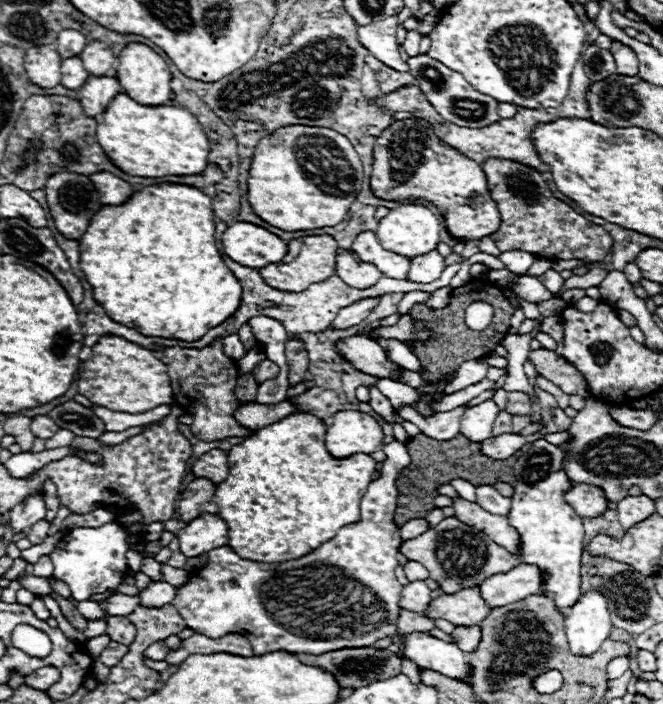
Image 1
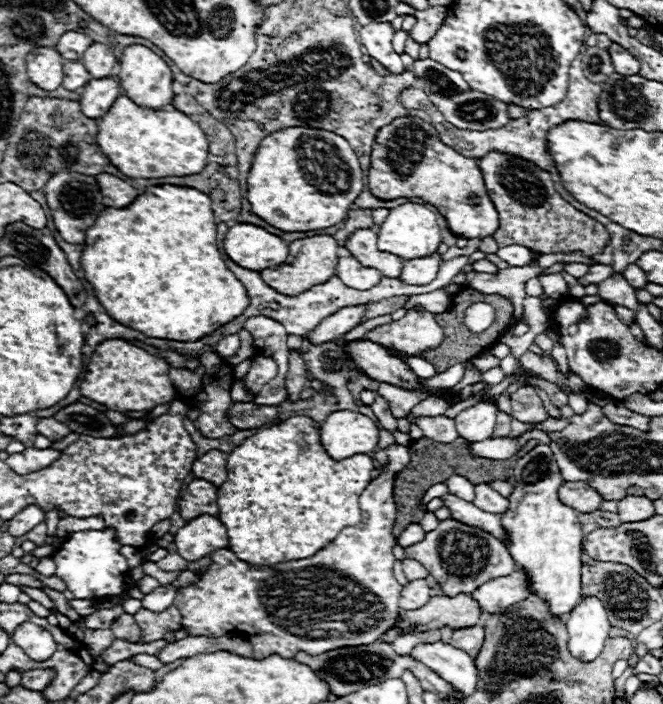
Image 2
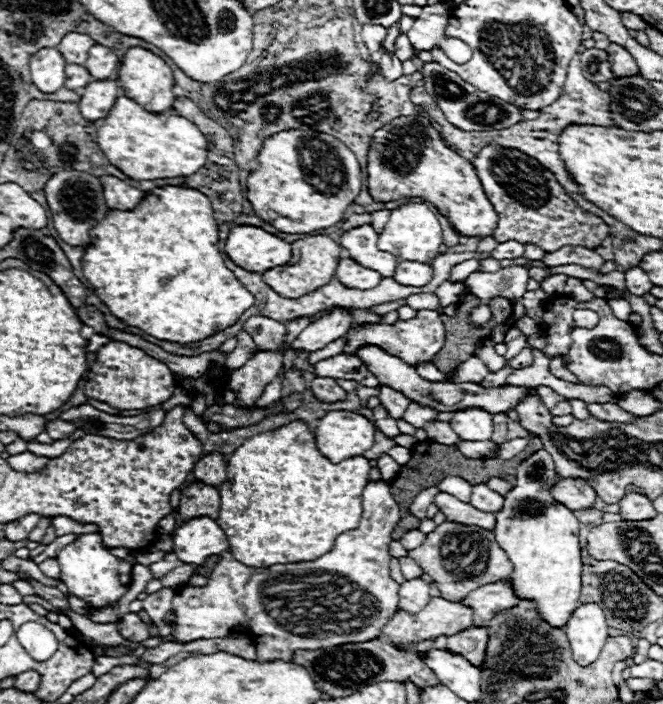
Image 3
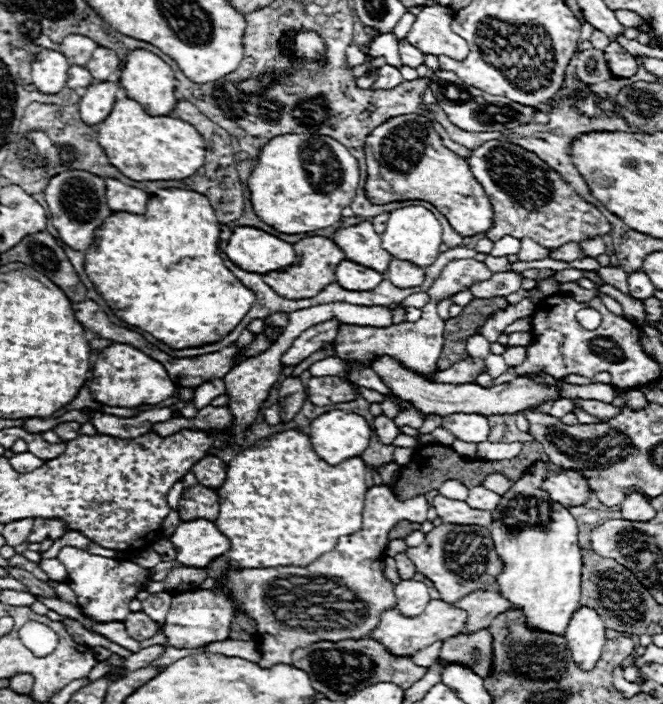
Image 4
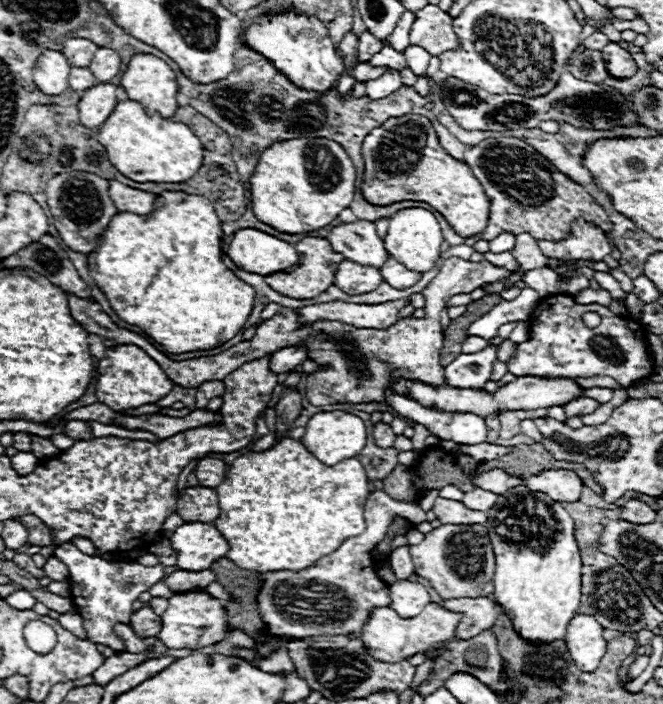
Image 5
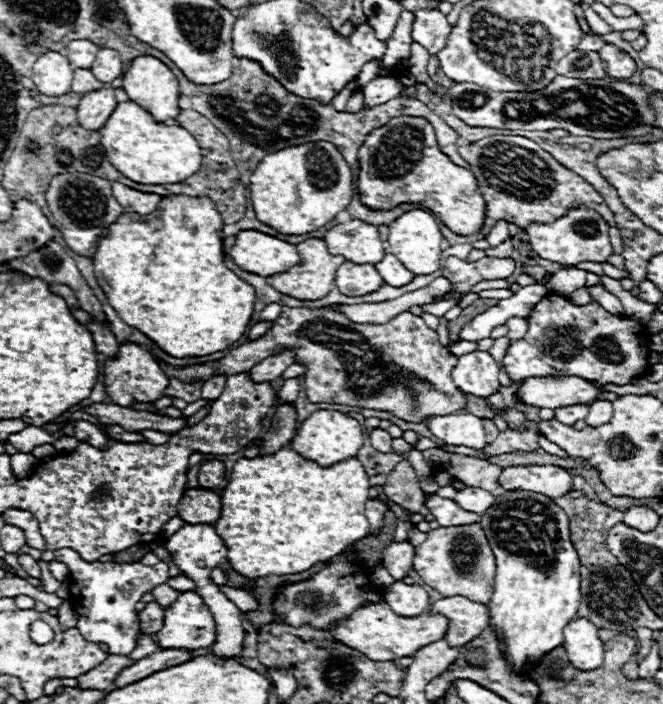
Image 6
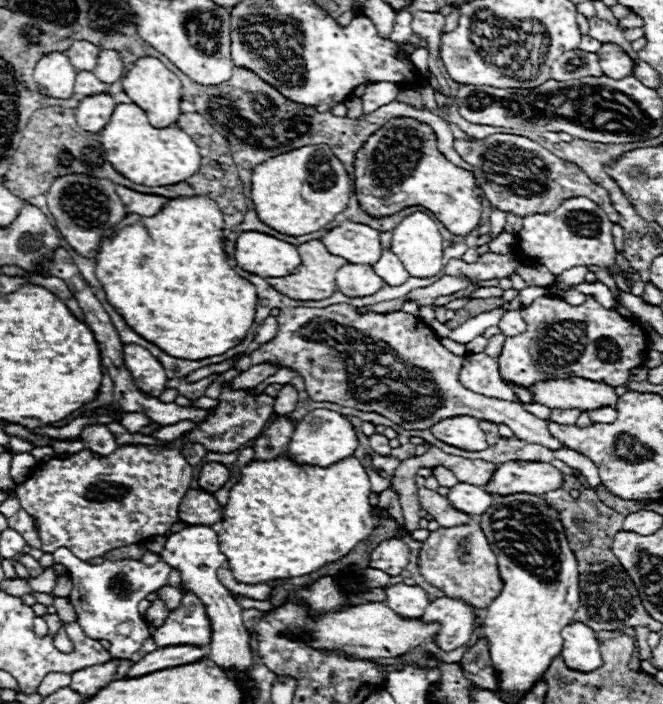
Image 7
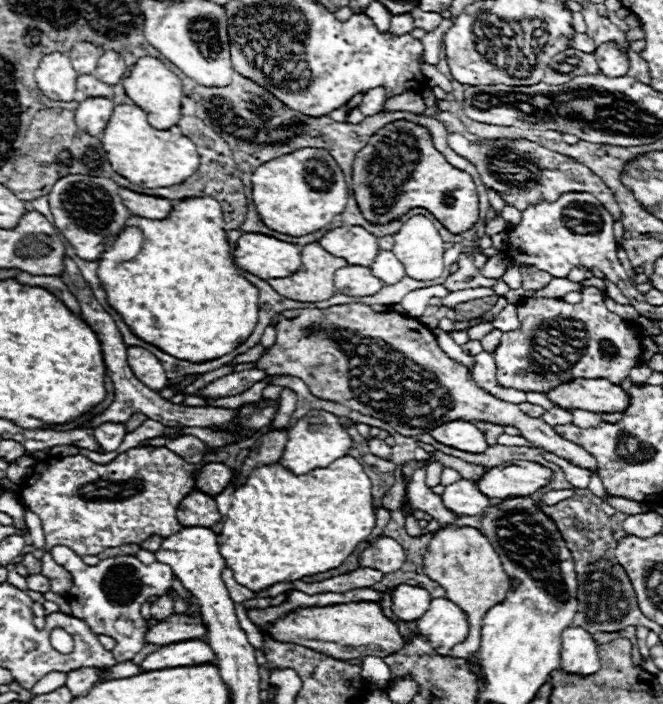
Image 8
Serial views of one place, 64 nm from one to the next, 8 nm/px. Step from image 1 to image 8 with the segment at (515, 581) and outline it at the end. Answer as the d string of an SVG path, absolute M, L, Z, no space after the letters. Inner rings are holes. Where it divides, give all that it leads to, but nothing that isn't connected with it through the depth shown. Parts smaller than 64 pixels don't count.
M434 598L428 612L416 620L416 632L424 636L440 656L448 656L468 634L466 612L450 600Z

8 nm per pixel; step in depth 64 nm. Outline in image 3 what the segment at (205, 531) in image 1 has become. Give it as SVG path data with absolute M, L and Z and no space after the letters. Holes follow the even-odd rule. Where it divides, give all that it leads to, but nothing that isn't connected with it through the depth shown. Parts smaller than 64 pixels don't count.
M200 516L180 524L174 534L174 552L184 564L204 564L210 556L222 554L230 548L224 530L216 520Z

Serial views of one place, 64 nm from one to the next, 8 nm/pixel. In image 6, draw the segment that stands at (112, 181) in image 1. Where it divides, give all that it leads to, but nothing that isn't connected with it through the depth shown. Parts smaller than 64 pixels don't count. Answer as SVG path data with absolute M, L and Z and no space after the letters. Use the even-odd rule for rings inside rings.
M112 182L112 194L118 200L118 204L124 208L124 212L136 212L142 216L152 214L156 210L158 202L162 200L162 196L158 196L158 194L138 192L138 190L118 184L118 182Z

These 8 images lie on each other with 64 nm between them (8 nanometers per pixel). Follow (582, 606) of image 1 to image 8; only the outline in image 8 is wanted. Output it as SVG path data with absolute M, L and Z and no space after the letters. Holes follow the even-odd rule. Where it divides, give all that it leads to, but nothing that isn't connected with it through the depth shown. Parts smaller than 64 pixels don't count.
M570 626L562 632L562 650L560 650L560 668L568 674L590 676L598 672L598 644L594 638L580 626Z

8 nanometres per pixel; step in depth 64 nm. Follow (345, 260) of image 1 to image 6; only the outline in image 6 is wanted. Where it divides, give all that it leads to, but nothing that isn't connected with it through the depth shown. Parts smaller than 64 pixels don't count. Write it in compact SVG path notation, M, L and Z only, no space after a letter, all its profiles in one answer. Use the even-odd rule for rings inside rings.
M344 262L336 272L336 286L346 296L364 296L376 292L382 284L384 280L374 266L356 266L352 262Z

